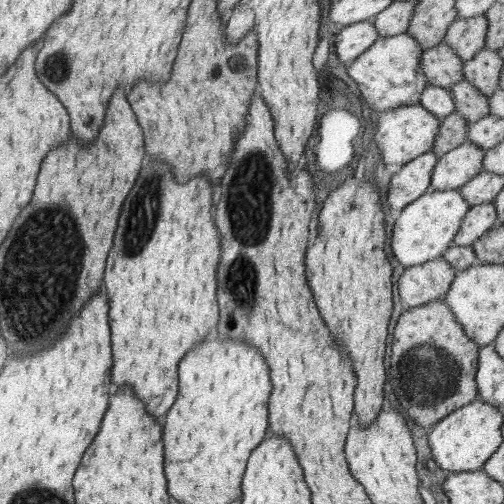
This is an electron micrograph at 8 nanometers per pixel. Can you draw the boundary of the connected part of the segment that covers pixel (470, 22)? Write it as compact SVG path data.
M484 15L470 18L456 18L447 28L443 43L447 44L462 61L474 58L477 52L485 48L485 38L487 35L488 21Z

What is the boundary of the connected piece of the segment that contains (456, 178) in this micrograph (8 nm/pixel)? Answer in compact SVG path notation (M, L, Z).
M468 140L446 152L432 171L429 191L459 189L482 172L484 156L486 152Z

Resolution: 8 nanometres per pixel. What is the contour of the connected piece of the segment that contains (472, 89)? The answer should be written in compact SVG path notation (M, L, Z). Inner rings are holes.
M464 78L450 86L451 96L455 104L455 111L464 117L468 123L476 122L489 112L489 99L473 84Z

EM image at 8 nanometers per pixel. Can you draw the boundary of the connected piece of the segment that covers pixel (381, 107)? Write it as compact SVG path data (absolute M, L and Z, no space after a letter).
M408 33L379 37L370 48L346 66L348 76L358 85L366 104L378 113L400 106L414 105L419 102L420 95L428 86L427 76L420 65L422 53L423 50L414 37Z

